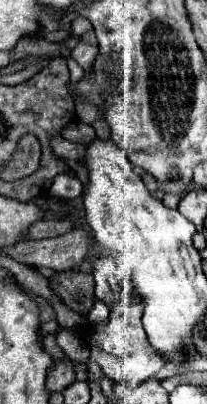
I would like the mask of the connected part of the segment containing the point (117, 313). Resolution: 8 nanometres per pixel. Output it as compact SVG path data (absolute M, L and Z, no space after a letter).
M118 301L112 309L110 309L110 321L104 327L94 327L94 341L98 343L100 349L104 349L106 353L112 353L120 359L122 363L122 379L128 387L138 387L142 381L150 379L160 367L166 365L166 361L162 357L158 357L158 353L150 347L146 333L142 329L142 309L144 303L142 301Z

